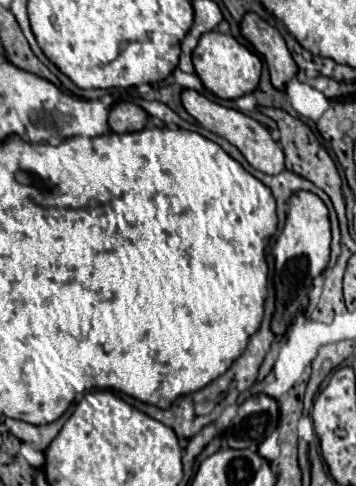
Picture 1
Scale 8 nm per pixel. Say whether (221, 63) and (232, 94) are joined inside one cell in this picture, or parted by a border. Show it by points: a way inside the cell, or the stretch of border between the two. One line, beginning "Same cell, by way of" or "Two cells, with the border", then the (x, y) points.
Same cell, by way of (230, 65)

